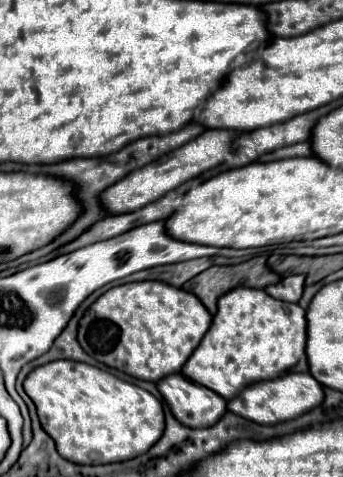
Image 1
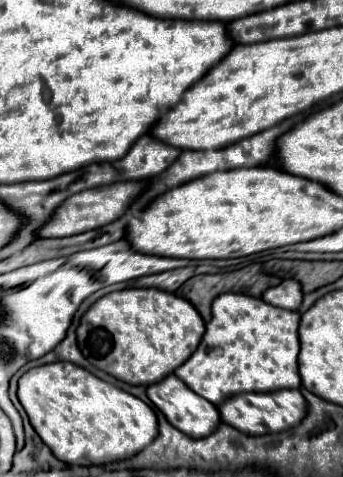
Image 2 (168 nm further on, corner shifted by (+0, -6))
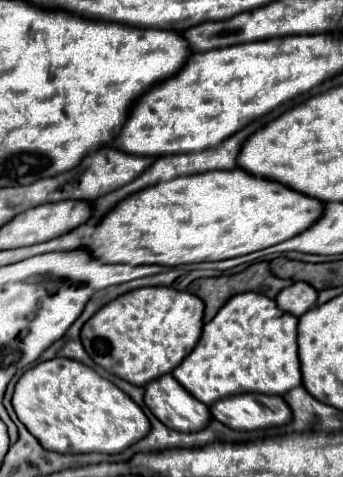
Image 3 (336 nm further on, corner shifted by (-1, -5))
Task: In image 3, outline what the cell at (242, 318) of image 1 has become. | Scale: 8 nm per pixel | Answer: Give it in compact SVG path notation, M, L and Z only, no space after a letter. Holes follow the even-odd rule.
M243 292L235 294L225 302L225 306L217 312L217 316L203 326L203 336L193 348L193 352L173 370L173 376L179 384L193 394L203 404L211 406L219 398L243 392L257 392L257 394L287 394L295 386L301 386L301 372L299 372L299 358L297 358L297 318L279 310L275 300L255 294Z

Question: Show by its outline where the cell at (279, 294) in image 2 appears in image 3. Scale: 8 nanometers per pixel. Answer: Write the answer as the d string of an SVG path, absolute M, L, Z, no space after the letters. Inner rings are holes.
M295 282L289 288L283 288L275 300L281 310L293 316L301 316L315 304L317 290L313 290L307 282Z

